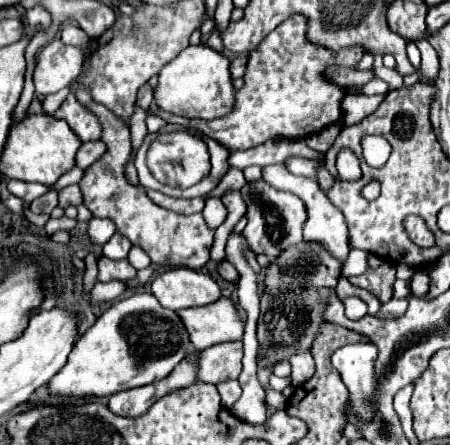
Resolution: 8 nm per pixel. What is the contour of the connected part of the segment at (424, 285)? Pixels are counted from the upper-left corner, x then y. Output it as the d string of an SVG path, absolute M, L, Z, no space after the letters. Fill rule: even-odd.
M415 271L413 277L411 277L411 287L413 287L413 291L421 291L421 295L427 295L427 291L429 291L429 277L427 277L427 273Z

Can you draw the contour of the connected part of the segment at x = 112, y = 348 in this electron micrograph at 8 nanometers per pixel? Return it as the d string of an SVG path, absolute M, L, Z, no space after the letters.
M147 291L133 293L109 307L95 325L75 341L69 361L49 381L49 391L65 397L109 397L167 377L189 351L191 341L179 315L161 307Z

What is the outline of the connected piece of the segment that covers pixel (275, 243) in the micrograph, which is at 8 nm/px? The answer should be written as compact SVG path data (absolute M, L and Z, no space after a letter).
M263 179L245 183L241 187L241 195L247 205L247 225L243 229L243 235L247 237L253 253L265 253L269 259L277 259L283 249L303 241L303 225L307 221L307 211L305 203L297 195L279 191Z

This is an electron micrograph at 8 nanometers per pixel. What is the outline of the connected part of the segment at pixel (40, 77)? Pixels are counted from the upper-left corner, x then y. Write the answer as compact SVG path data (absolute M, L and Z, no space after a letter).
M61 39L49 41L37 55L35 67L35 91L37 95L57 93L59 89L71 85L83 67L83 51L65 45Z

